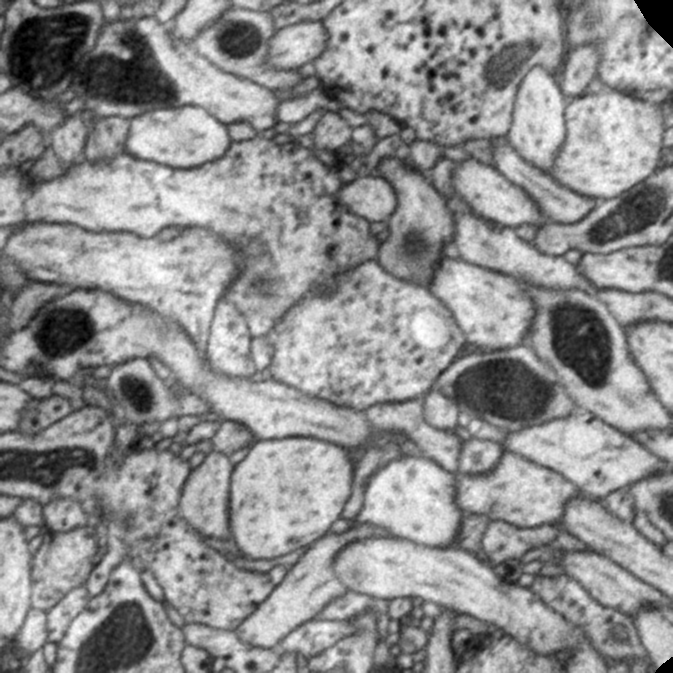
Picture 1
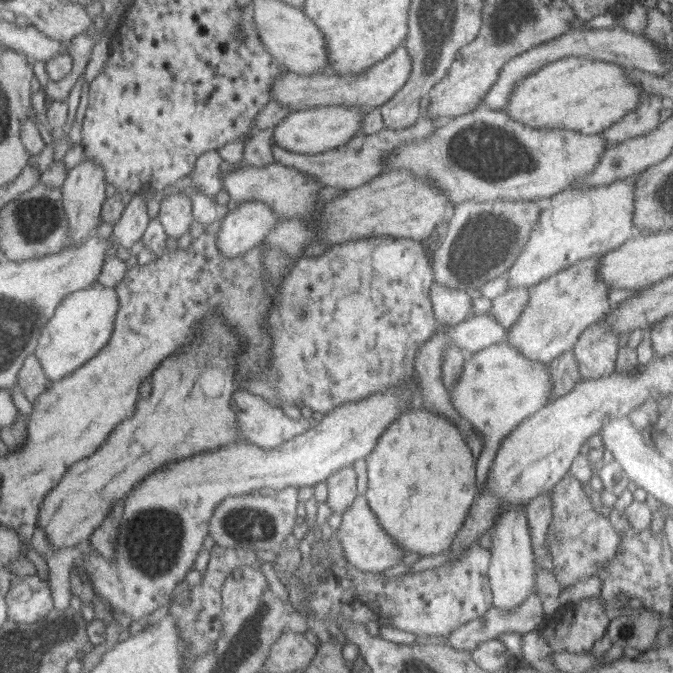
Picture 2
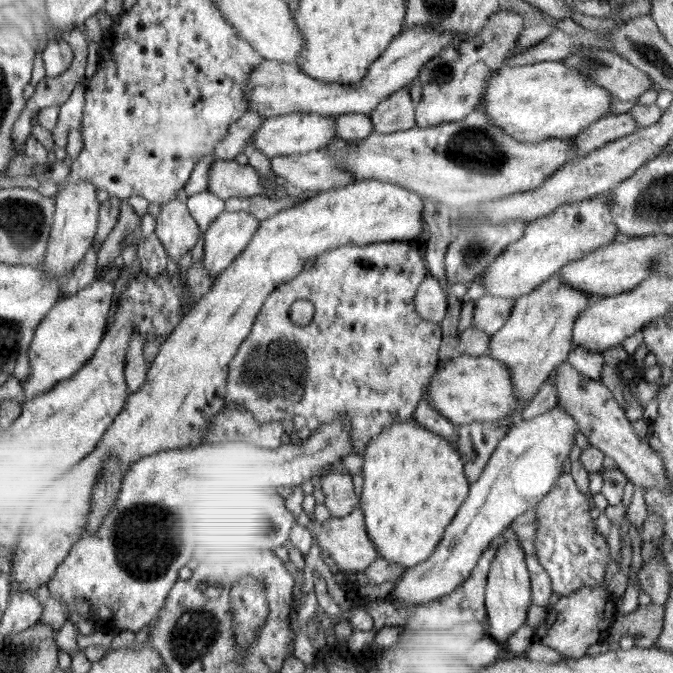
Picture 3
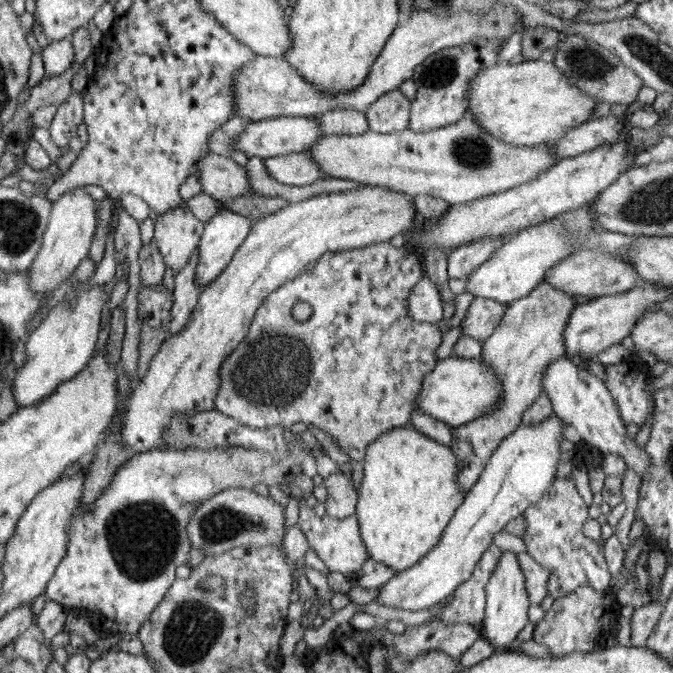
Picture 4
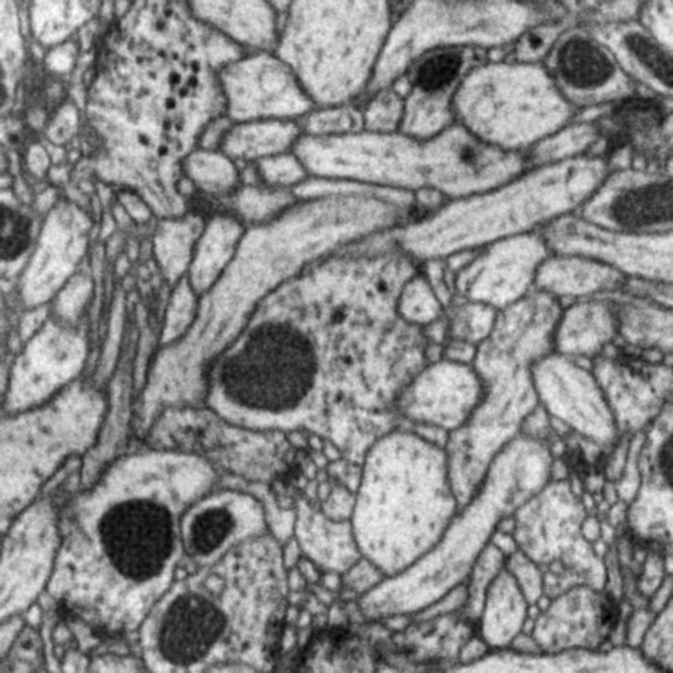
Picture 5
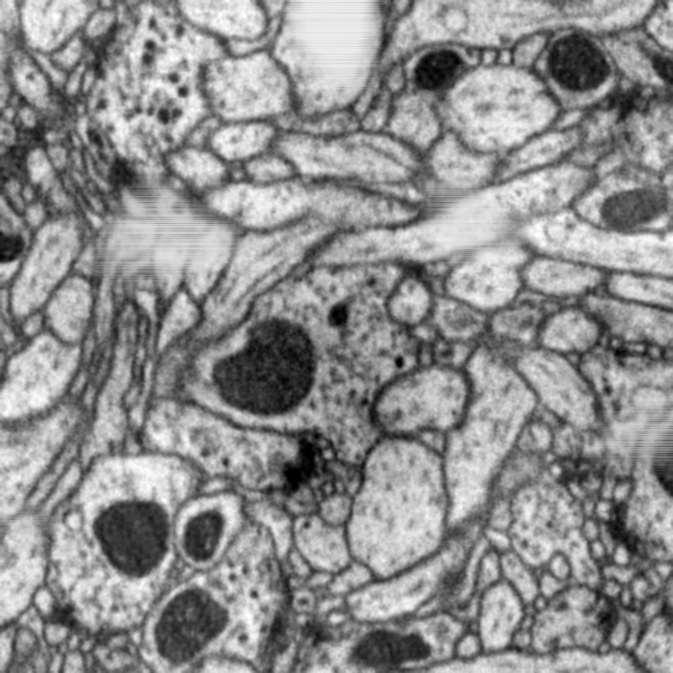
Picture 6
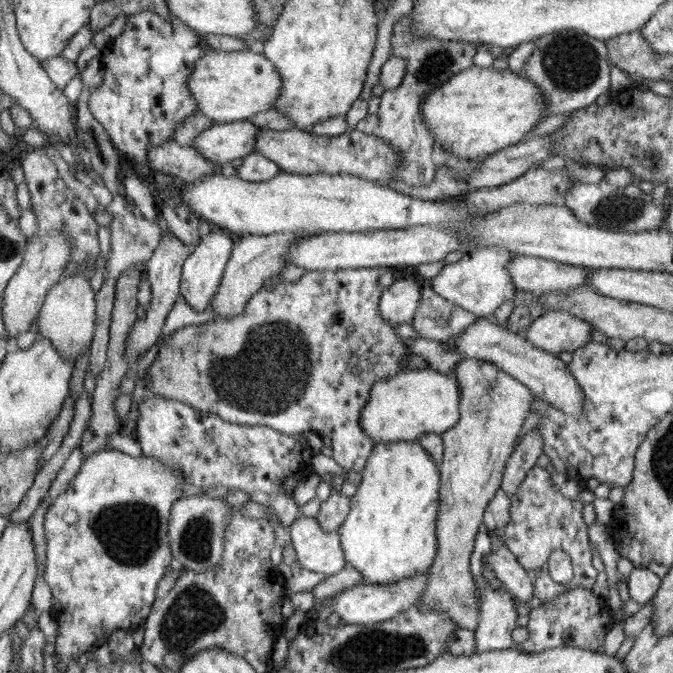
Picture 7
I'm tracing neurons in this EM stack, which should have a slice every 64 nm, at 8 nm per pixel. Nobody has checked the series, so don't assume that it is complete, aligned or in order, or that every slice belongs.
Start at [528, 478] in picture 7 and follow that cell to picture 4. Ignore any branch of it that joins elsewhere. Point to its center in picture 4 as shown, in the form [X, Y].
[556, 538]

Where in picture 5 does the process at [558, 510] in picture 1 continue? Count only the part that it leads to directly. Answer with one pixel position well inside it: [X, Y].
[524, 332]

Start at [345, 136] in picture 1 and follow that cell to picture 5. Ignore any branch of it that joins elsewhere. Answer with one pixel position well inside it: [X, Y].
[176, 240]

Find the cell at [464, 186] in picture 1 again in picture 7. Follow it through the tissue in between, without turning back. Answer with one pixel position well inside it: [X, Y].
[222, 144]

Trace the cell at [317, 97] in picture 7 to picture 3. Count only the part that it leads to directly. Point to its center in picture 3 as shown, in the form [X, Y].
[350, 14]

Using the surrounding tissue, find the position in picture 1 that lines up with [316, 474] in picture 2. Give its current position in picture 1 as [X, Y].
[219, 410]

